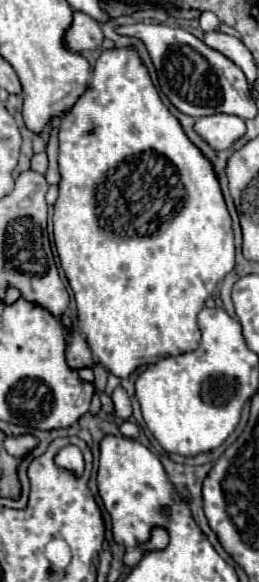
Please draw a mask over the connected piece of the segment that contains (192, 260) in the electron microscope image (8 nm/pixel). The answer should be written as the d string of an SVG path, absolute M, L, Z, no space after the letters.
M134 46L130 48L110 48L104 50L96 66L92 70L90 86L80 94L76 104L66 112L60 122L60 154L58 154L58 168L62 174L60 180L60 196L54 206L54 242L60 256L60 264L64 274L70 282L70 288L76 298L78 306L78 326L84 334L94 358L106 366L108 372L126 378L142 364L154 364L158 358L164 356L178 356L198 348L200 330L196 324L198 312L204 308L204 302L214 292L218 280L222 280L228 272L234 270L234 230L232 218L214 172L212 162L202 154L198 146L186 136L180 120L164 106L158 90L150 80L148 68L142 64L140 54Z

